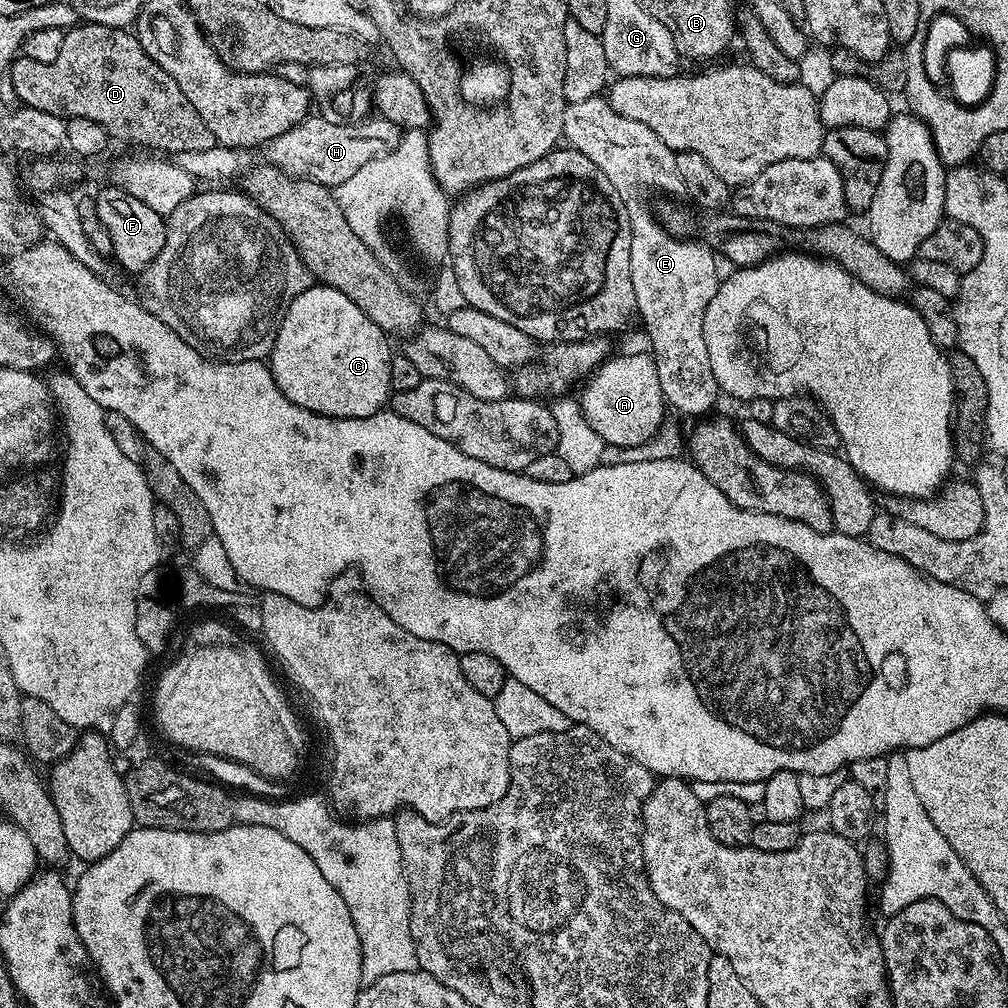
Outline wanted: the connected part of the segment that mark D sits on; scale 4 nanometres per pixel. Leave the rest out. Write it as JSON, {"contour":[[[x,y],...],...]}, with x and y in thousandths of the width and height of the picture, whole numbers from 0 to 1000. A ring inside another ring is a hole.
{"contour":[[[79,22],[64,31],[62,50],[54,62],[34,62],[34,58],[20,54],[12,61],[6,77],[12,83],[16,99],[23,106],[46,109],[55,115],[89,117],[89,121],[101,124],[112,140],[124,139],[139,147],[152,147],[155,153],[199,151],[215,146],[212,133],[208,133],[196,109],[188,105],[177,81],[173,81],[173,77],[169,77],[169,73],[165,73],[165,69],[161,69],[161,65],[157,65],[157,62],[153,62],[145,50],[141,50],[134,34],[122,28]]]}

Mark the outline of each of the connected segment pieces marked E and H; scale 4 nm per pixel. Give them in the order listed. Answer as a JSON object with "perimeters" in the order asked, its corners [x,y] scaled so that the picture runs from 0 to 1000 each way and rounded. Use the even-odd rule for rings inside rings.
{"perimeters":[[[[598,94],[581,97],[581,101],[563,103],[560,109],[560,134],[571,150],[581,153],[601,177],[605,177],[605,185],[613,188],[617,200],[625,216],[625,276],[629,280],[629,296],[633,317],[643,324],[643,333],[647,336],[645,352],[651,359],[653,379],[657,383],[662,404],[672,405],[679,413],[698,415],[707,408],[710,396],[716,390],[708,375],[708,367],[704,367],[704,350],[700,348],[700,335],[696,331],[696,315],[700,315],[700,304],[704,304],[704,296],[708,296],[714,278],[709,272],[708,260],[711,251],[693,237],[672,236],[663,230],[655,221],[652,211],[643,203],[643,190],[672,190],[677,188],[677,177],[673,177],[673,161],[671,152],[645,125],[637,125],[637,121],[629,121],[629,117],[617,117],[604,105]]],[[[307,113],[296,125],[276,133],[261,148],[269,166],[300,179],[311,179],[327,188],[343,181],[355,169],[371,157],[379,157],[391,149],[397,140],[398,127],[376,113],[350,123],[331,124],[323,121],[316,113]],[[370,118],[370,119],[369,119]]]]}

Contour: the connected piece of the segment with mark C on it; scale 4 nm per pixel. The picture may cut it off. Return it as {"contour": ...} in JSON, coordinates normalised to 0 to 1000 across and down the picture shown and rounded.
{"contour":[[[316,280],[311,281],[288,300],[270,344],[268,368],[276,387],[296,403],[313,409],[316,413],[363,415],[378,408],[390,390],[387,383],[387,359],[391,352],[386,334],[374,321],[367,319],[339,288],[331,288]]]}

